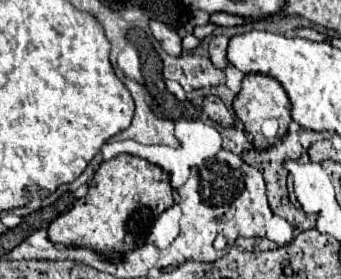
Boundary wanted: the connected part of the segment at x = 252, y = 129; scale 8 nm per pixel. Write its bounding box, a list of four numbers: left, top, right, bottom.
[233,74,291,148]

